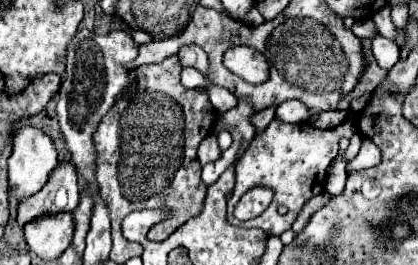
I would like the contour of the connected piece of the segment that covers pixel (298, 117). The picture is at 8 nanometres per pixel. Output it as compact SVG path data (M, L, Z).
M284 101L276 109L276 117L284 119L288 123L300 123L308 121L312 113L308 113L308 107L304 107L300 101Z

